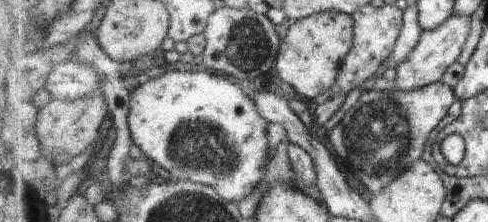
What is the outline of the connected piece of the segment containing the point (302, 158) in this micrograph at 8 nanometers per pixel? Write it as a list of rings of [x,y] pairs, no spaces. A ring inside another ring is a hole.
[[[291,142],[288,149],[292,167],[296,172],[291,184],[319,199],[325,205],[322,190],[317,185],[318,172],[314,158],[307,149],[297,143]]]

